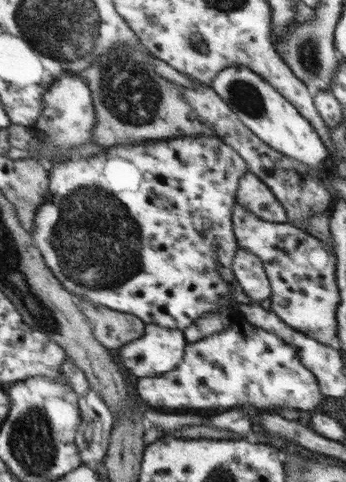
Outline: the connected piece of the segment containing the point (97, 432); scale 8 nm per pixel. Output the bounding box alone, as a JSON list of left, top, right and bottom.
[75,389,115,464]

